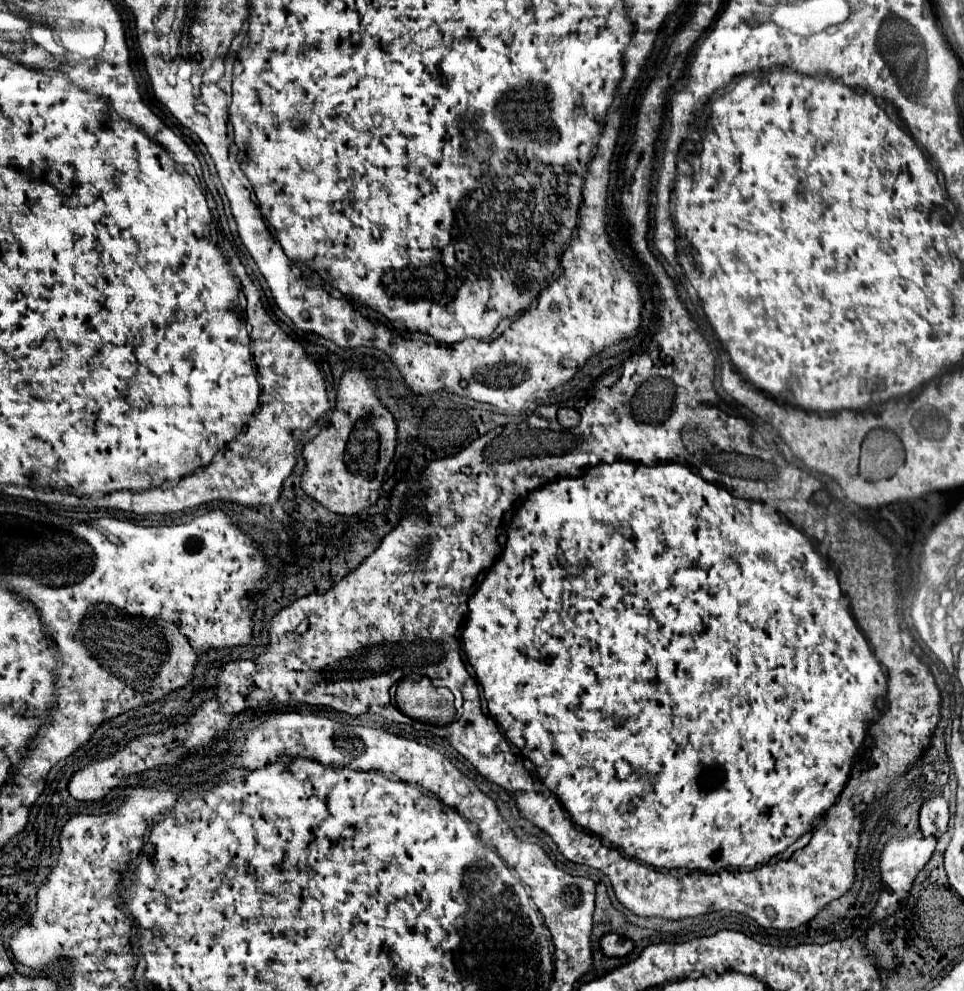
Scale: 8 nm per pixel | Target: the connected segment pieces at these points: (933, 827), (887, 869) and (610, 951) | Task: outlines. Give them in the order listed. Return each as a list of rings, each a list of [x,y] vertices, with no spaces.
[[[934,795],[920,809],[920,831],[940,837],[948,827],[948,817],[948,801],[942,799],[942,795]]]
[[[920,831],[916,833],[900,833],[894,835],[890,841],[884,843],[882,853],[880,853],[880,871],[882,871],[882,883],[888,891],[880,891],[878,903],[872,914],[878,921],[884,921],[884,917],[892,915],[898,911],[900,903],[906,899],[914,877],[918,875],[918,871],[928,863],[928,857],[932,857],[932,851],[936,849],[936,839],[934,837],[924,837]]]
[[[616,933],[604,935],[600,945],[602,945],[604,955],[608,955],[608,957],[626,957],[634,949],[634,945],[628,937],[622,937],[622,935],[616,935]]]

